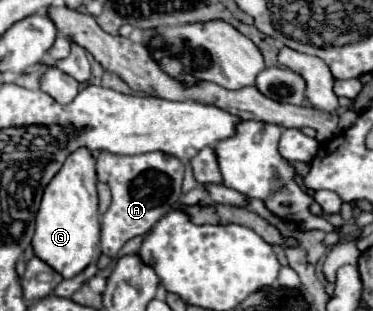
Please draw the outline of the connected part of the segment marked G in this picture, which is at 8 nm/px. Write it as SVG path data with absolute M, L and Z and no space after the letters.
M81 147L69 155L61 171L45 187L37 211L37 227L31 245L35 255L41 261L45 261L49 267L53 267L59 275L63 275L63 279L79 275L89 263L97 259L101 225L99 225L95 185L97 185L95 159L89 153L89 149Z

